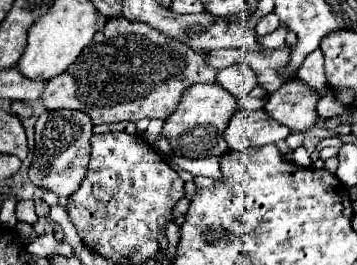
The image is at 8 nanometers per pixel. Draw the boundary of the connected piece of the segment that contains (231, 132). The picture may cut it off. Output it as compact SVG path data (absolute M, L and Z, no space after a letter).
M238 108L224 130L224 138L230 150L248 152L250 148L276 144L290 134L290 128L278 124L266 114L266 110L248 112Z

